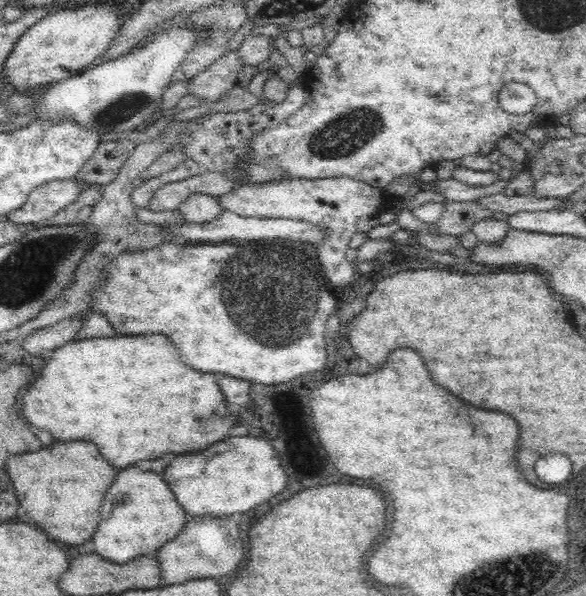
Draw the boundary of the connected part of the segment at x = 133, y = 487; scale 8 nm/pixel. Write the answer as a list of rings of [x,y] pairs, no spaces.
[[[136,467],[118,473],[104,497],[100,515],[102,521],[92,537],[94,553],[112,563],[126,563],[138,555],[156,551],[166,541],[174,539],[186,523],[186,513],[176,503],[164,479],[152,471],[140,471]]]

